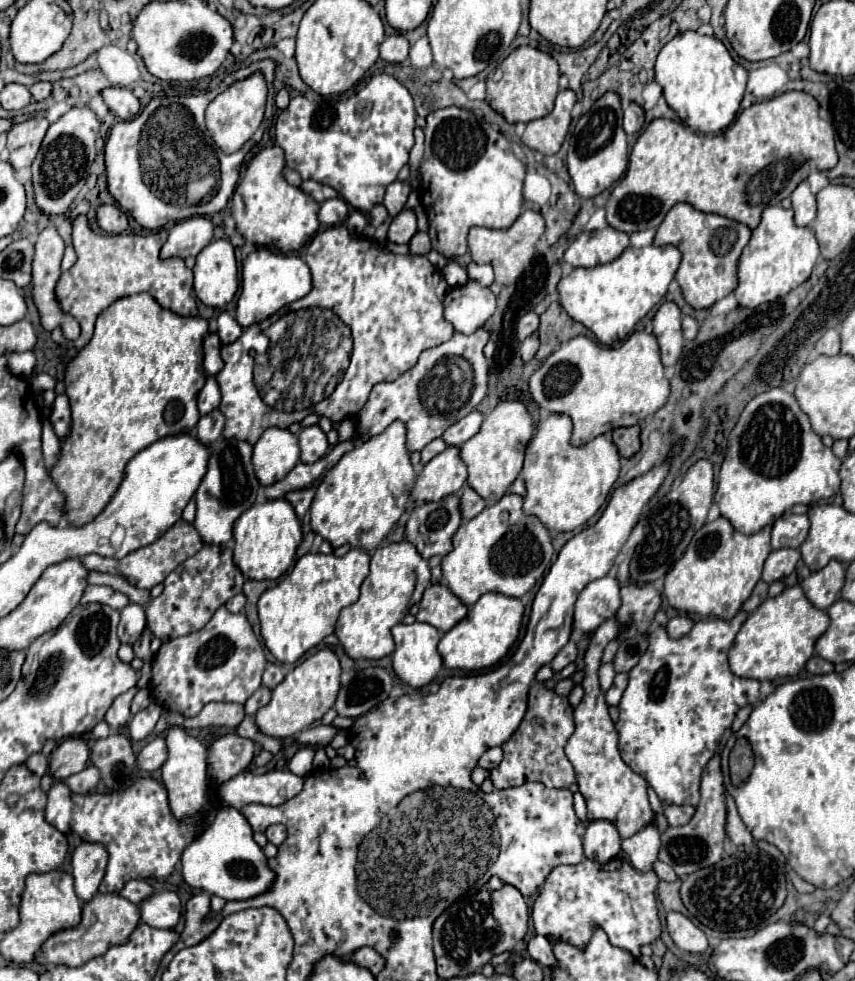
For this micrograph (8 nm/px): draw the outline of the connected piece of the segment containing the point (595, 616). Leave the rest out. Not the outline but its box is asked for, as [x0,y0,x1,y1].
[573,576,621,634]

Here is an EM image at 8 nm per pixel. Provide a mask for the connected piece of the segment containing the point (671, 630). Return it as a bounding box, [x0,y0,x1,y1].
[665,616,693,638]

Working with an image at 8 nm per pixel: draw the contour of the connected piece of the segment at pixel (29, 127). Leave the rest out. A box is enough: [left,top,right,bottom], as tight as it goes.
[7,116,49,170]

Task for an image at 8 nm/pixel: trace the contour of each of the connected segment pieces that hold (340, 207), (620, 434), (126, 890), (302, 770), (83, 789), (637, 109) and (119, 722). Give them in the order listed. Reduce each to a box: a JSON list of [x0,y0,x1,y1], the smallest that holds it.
[[319,198,349,226],[611,426,639,458],[119,880,153,904],[289,748,315,776],[65,766,99,794],[623,104,643,136],[105,688,137,732]]

